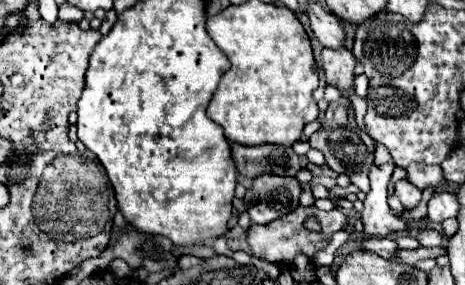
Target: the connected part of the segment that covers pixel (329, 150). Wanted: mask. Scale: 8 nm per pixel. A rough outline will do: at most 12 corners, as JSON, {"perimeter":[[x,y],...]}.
{"perimeter":[[330,119],[308,139],[336,173],[368,193],[374,143],[350,125]]}

